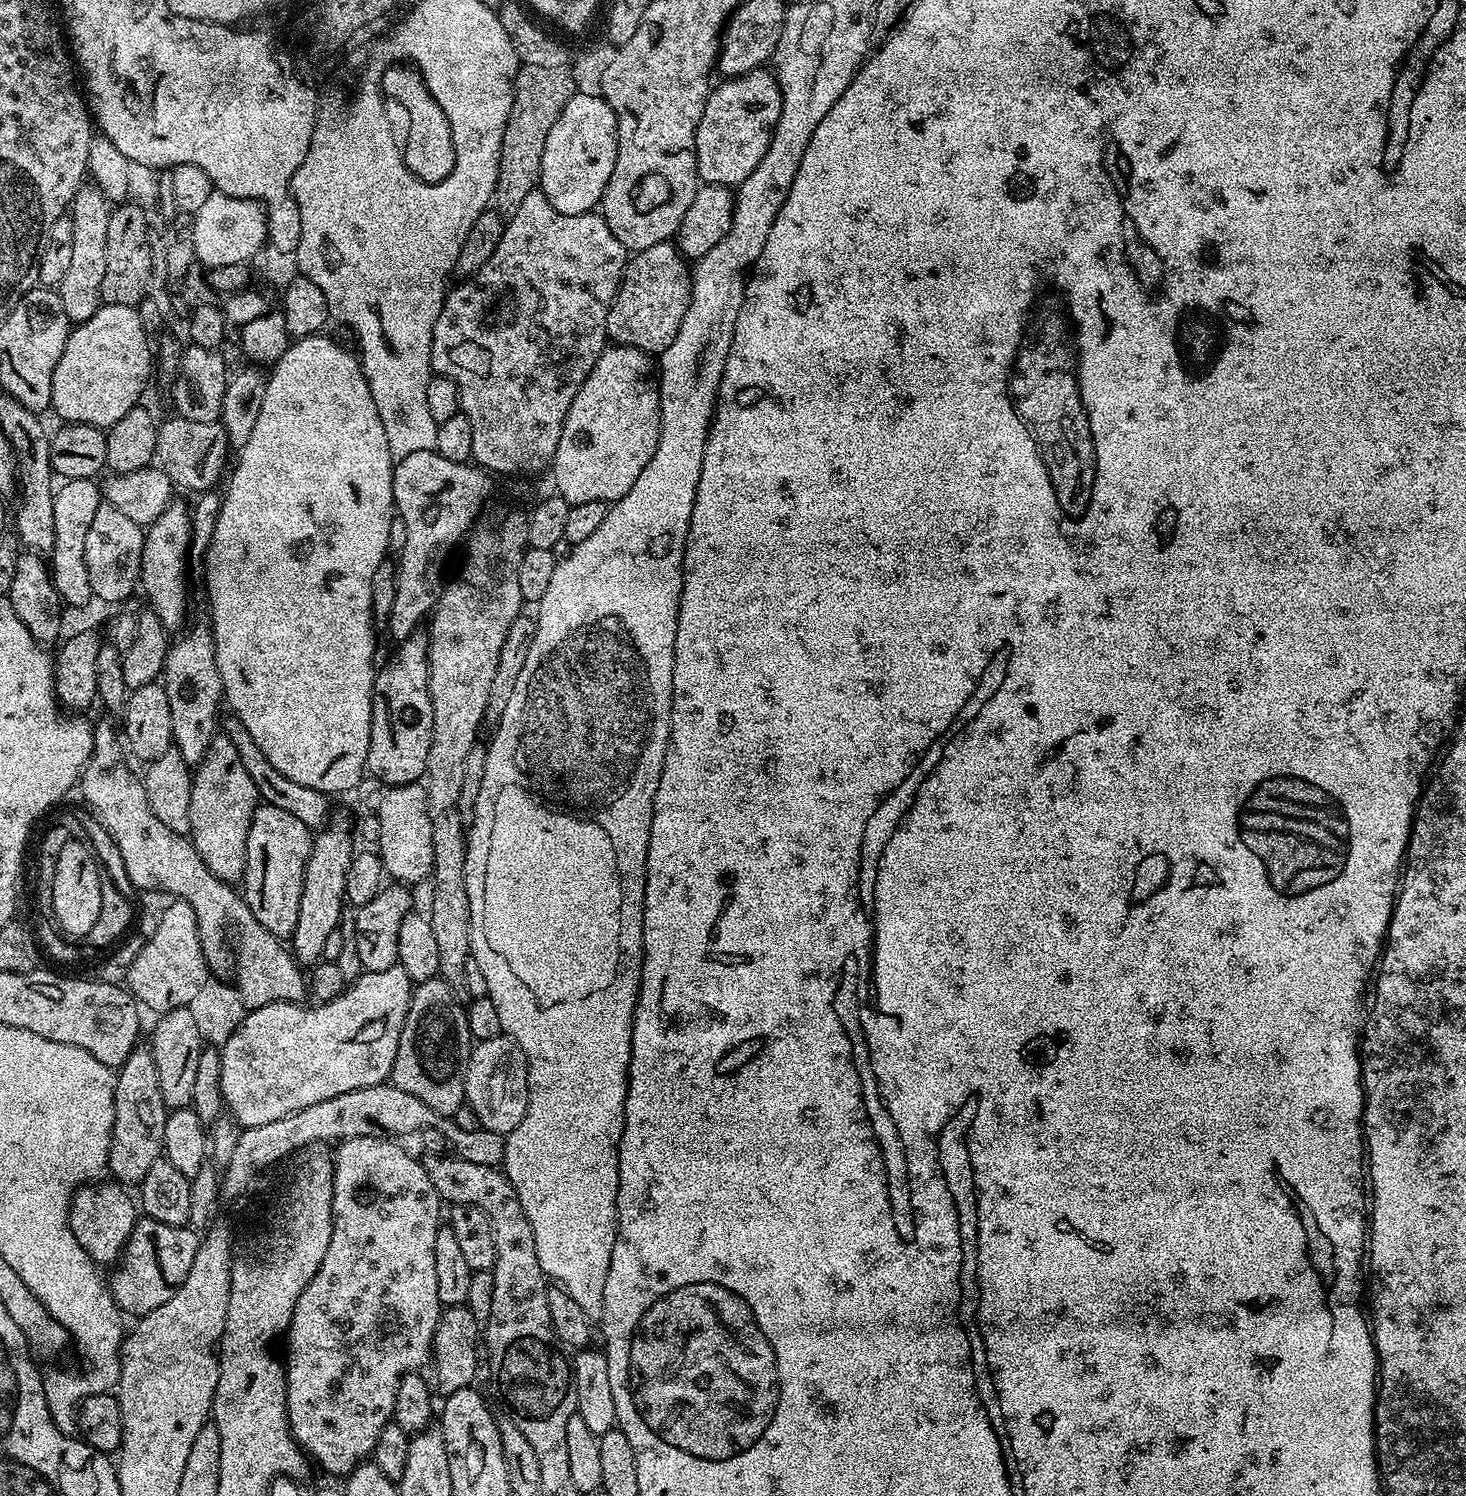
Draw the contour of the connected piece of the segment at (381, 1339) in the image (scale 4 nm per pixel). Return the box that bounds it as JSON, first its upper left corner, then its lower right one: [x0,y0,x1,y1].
[286,1136,442,1477]

